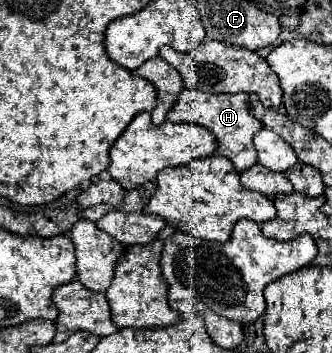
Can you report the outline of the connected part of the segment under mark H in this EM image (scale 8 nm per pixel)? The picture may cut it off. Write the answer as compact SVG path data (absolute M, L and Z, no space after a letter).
M185 87L181 91L181 95L179 95L179 101L169 111L167 119L177 121L177 123L189 121L189 123L207 127L215 135L215 139L219 143L219 147L217 147L219 155L227 157L239 173L257 163L257 151L253 147L253 135L257 131L261 131L263 125L261 125L259 119L255 119L251 115L251 111L249 111L249 95L247 93L215 95L215 93L203 93L203 91Z

